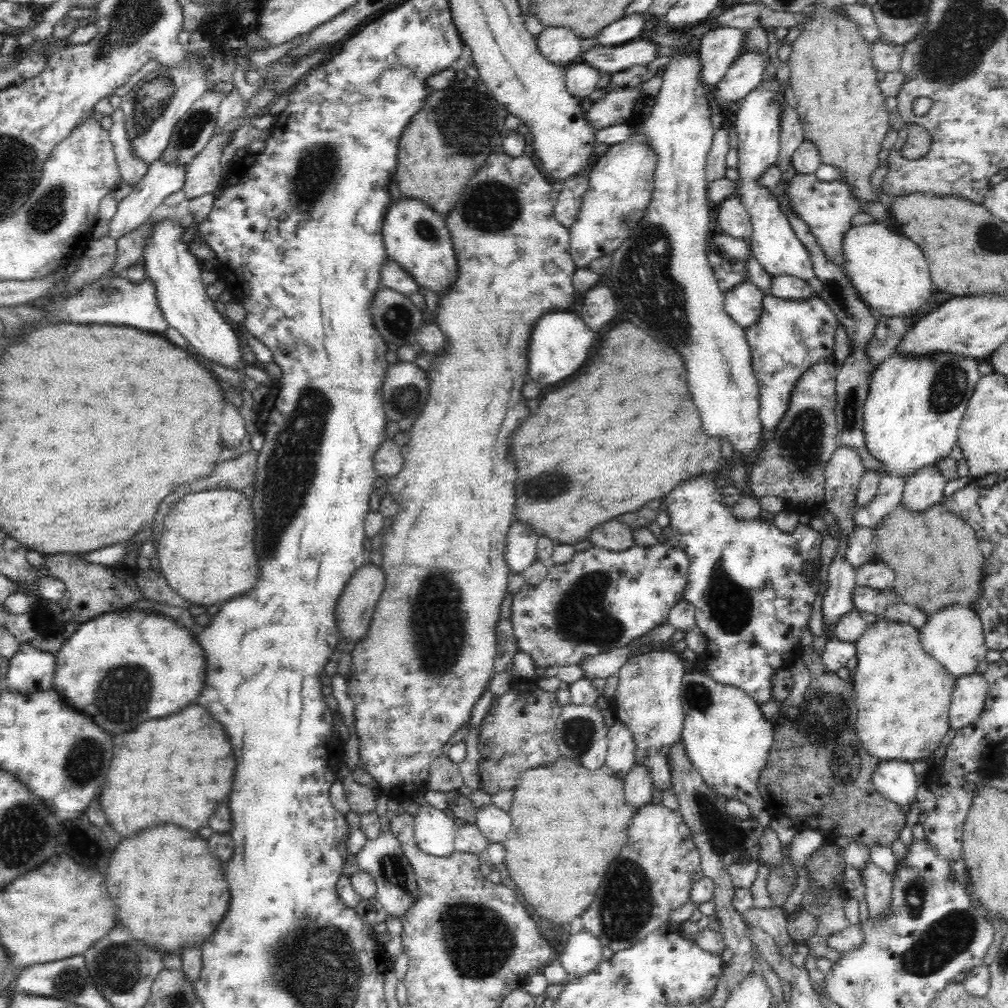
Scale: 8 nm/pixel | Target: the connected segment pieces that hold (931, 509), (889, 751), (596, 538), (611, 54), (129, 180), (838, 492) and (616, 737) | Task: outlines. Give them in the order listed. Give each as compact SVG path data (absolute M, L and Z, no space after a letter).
M900 502L872 530L877 549L876 560L887 564L894 571L894 589L904 603L914 605L929 616L950 604L972 607L981 595L982 553L975 531L943 504L932 504L920 512L912 512Z
M878 616L854 642L857 666L850 678L858 716L855 731L870 756L879 760L925 760L940 746L949 729L949 708L957 678L928 654L914 625Z
M615 518L598 524L587 538L593 545L612 552L622 552L635 545L632 529Z
M638 38L620 46L600 46L582 52L578 64L586 64L597 69L601 74L622 72L634 65L647 65L657 56L652 41Z
M110 127L110 143L113 144L114 156L117 157L118 180L134 188L146 174L148 165L132 155L125 128L112 130Z
M845 445L834 451L826 466L824 507L835 516L835 523L846 536L853 532L854 494L866 472L860 455Z
M615 719L607 734L605 765L613 770L618 778L624 779L635 764L636 749L637 746L630 729L623 722Z

